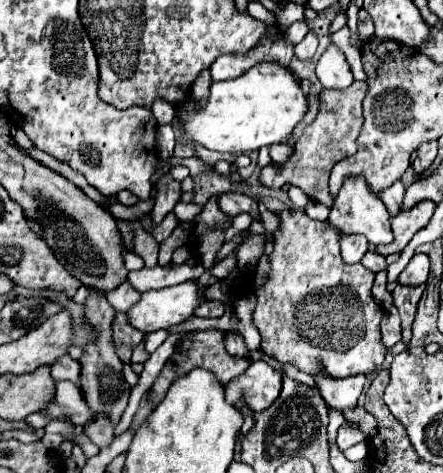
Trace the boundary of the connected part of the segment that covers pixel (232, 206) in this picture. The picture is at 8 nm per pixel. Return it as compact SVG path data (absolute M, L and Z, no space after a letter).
M228 191L228 193L222 193L218 197L218 207L230 217L234 219L236 215L240 213L250 213L254 221L262 221L260 213L258 213L258 201L254 197L248 197L244 193L238 193L238 191Z

